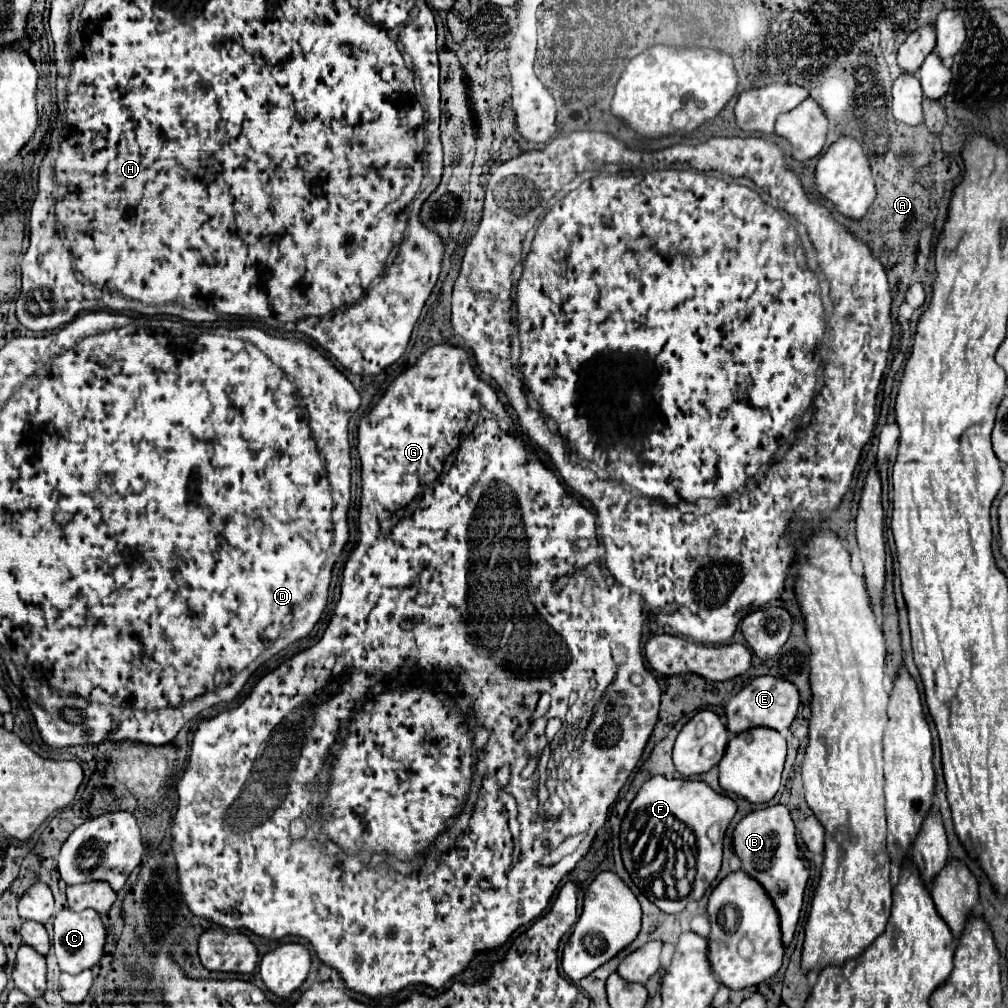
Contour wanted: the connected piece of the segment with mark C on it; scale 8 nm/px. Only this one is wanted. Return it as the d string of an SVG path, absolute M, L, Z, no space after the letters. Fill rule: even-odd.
M66 908L54 918L54 952L62 972L80 974L84 970L92 970L104 954L104 944L106 944L106 930L96 912L92 910L72 912L70 908Z

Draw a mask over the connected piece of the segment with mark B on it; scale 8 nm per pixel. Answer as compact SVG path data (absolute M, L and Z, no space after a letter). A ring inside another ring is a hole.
M776 804L768 808L760 808L756 812L750 812L746 818L738 822L732 834L732 848L734 854L742 862L742 870L752 876L770 896L778 918L780 918L780 932L782 932L782 944L788 946L794 938L796 924L802 910L804 900L804 888L808 882L808 862L802 860L802 852L796 844L794 834L794 822L790 818L790 812L786 806Z

